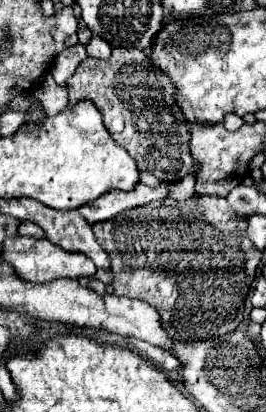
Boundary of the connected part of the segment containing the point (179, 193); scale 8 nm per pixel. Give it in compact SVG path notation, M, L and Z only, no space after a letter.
M188 174L188 176L184 176L182 180L178 180L170 186L168 196L174 198L174 200L188 200L194 194L194 184L196 184L196 176Z

